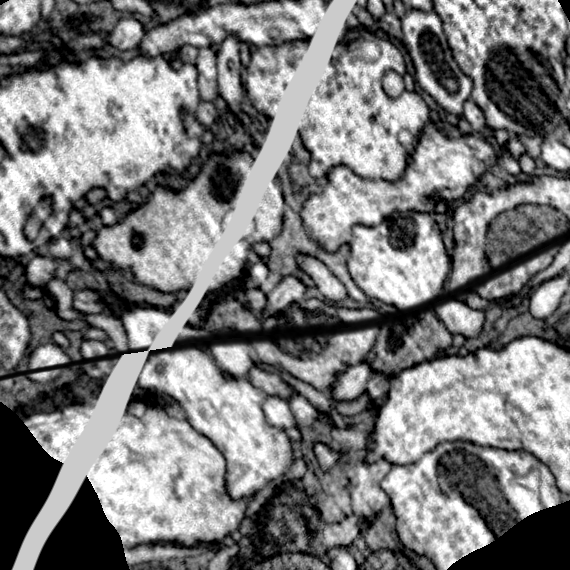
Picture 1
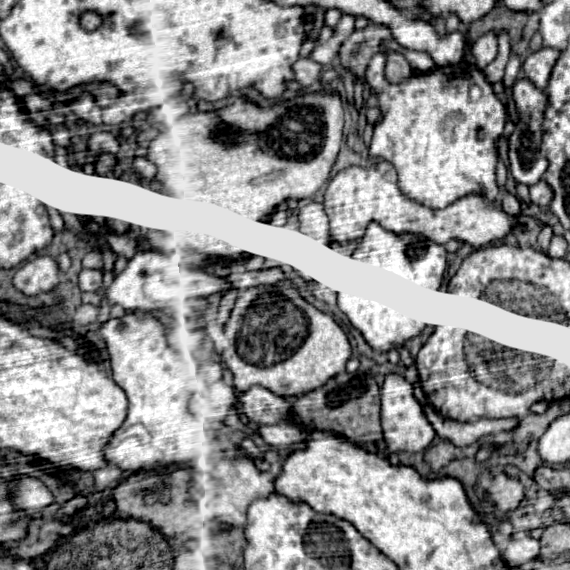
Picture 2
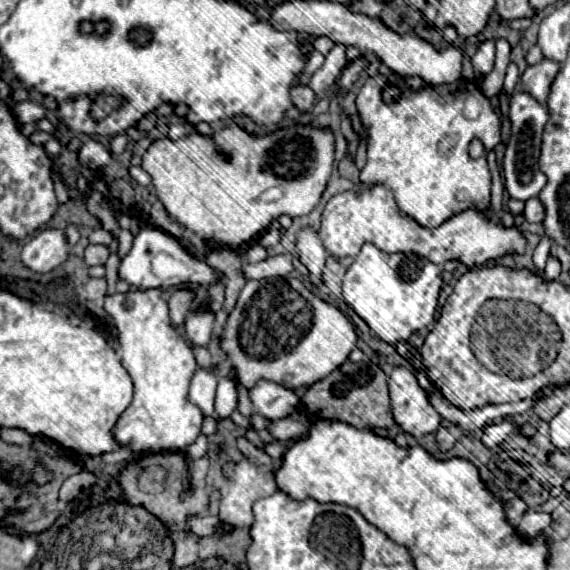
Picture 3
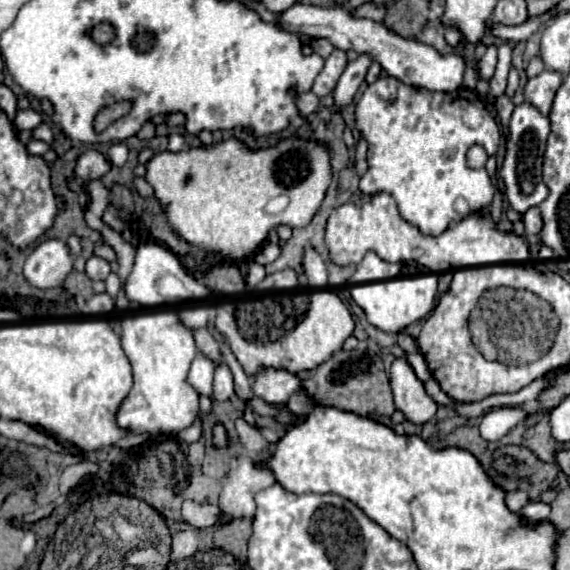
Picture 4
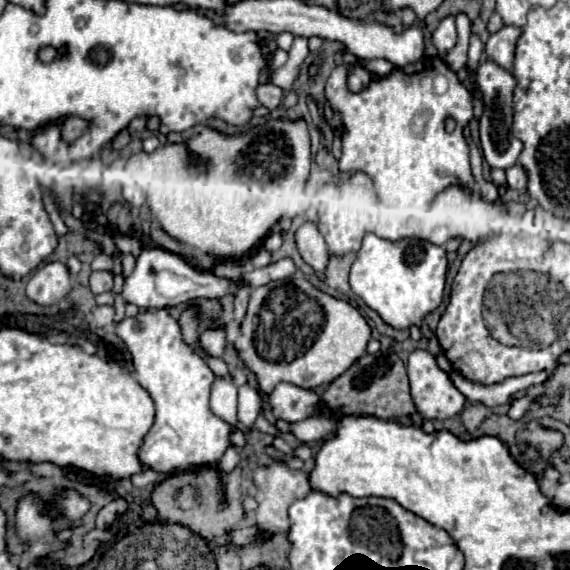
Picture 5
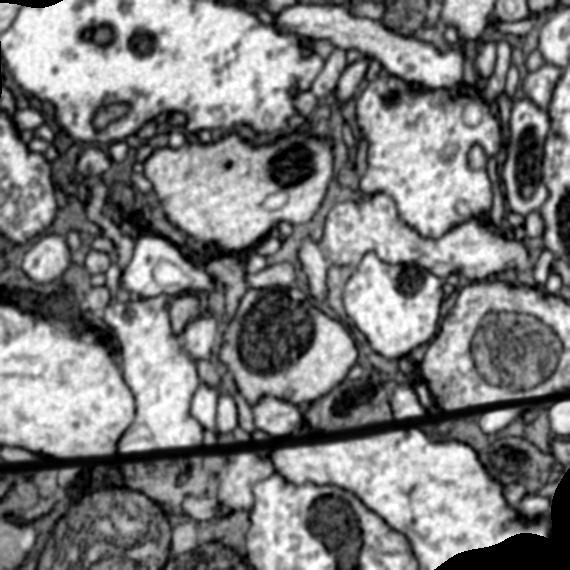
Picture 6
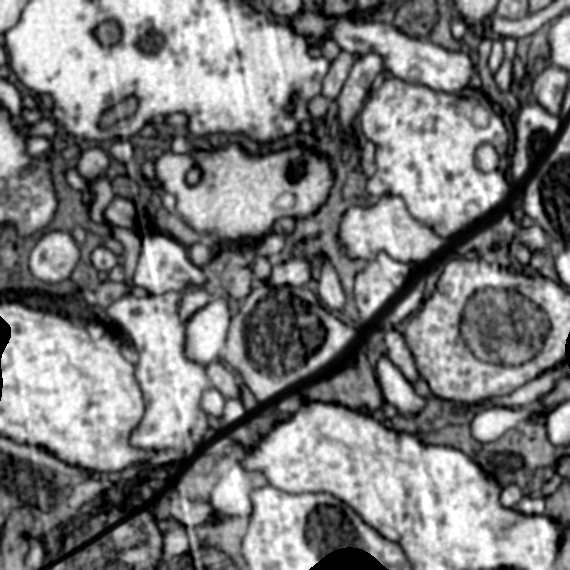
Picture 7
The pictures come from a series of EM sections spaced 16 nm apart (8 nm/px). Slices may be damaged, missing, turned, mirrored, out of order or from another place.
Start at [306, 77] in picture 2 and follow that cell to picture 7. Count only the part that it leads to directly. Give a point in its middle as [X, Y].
[319, 106]

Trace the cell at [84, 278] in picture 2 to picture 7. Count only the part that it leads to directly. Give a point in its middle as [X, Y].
[103, 259]

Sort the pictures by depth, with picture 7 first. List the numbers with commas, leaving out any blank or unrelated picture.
7, 1, 4, 6, 3, 5, 2

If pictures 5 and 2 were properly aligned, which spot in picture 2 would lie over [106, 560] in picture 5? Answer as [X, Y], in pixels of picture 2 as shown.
[59, 554]

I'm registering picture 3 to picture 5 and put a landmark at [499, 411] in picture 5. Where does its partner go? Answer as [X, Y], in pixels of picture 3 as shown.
[474, 436]

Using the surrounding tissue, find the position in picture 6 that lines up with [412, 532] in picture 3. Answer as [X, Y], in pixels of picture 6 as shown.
[411, 517]

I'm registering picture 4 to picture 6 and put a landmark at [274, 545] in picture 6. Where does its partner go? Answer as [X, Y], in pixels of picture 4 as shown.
[274, 553]

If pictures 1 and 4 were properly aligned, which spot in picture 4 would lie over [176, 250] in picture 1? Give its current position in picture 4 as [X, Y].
[216, 205]

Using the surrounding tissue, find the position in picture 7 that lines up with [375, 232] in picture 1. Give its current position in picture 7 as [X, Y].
[397, 269]

